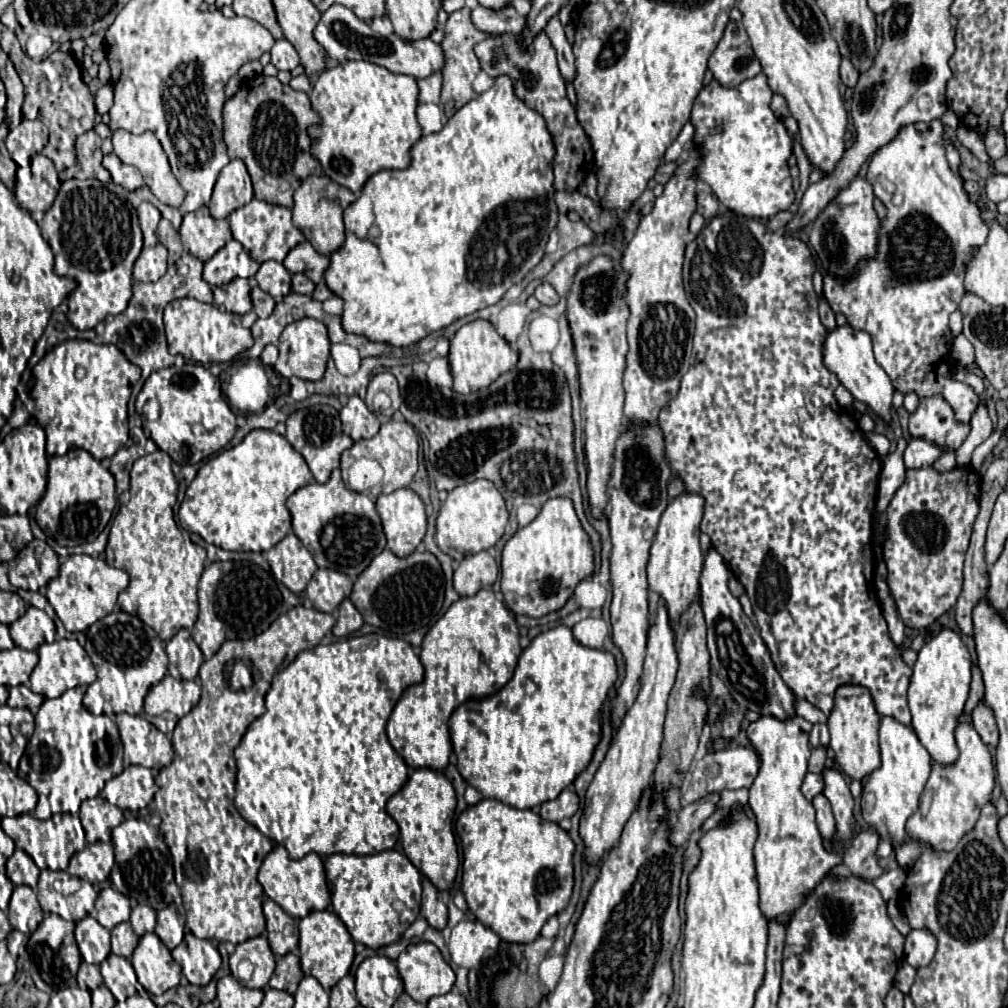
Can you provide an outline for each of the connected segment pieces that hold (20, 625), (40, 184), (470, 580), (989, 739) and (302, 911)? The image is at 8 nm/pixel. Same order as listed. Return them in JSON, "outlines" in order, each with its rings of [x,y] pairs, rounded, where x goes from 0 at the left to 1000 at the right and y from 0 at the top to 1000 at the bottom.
{"outlines":[[[[28,602],[26,608],[10,620],[14,638],[22,644],[38,644],[42,638],[52,638],[56,624],[54,616],[40,604]]],[[[42,152],[32,156],[30,166],[18,166],[14,193],[24,207],[44,211],[50,207],[58,191],[58,170],[54,168],[54,162]]],[[[476,547],[470,551],[462,551],[454,559],[450,566],[450,584],[454,590],[472,590],[476,584],[486,584],[492,572],[494,572],[494,559],[490,557],[490,553],[484,547]]],[[[972,695],[972,697],[968,699],[968,703],[964,705],[964,715],[966,715],[966,721],[968,721],[970,729],[974,731],[974,735],[976,735],[978,739],[988,741],[988,739],[990,739],[988,713],[986,713],[986,707],[976,699],[976,695]]],[[[280,838],[272,840],[266,850],[262,852],[258,864],[256,864],[256,874],[262,880],[262,886],[274,894],[286,908],[300,912],[310,904],[319,904],[327,900],[327,884],[323,878],[323,866],[321,866],[321,856],[313,846],[306,846],[300,852],[288,852],[284,842]]]]}

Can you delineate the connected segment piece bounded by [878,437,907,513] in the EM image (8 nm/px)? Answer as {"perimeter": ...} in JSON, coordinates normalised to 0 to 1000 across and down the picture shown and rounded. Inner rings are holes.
{"perimeter":[[[894,434],[891,438],[889,447],[881,449],[875,455],[875,471],[873,471],[873,481],[871,481],[871,507],[873,509],[879,507],[885,491],[897,479],[899,463],[896,457],[896,447],[899,442],[899,436]]]}

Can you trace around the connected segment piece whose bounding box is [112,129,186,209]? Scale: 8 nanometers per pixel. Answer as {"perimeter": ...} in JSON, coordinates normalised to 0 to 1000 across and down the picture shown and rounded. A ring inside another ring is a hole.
{"perimeter":[[[115,128],[113,134],[111,134],[111,142],[113,142],[113,152],[119,156],[121,162],[127,162],[127,164],[133,164],[139,168],[141,176],[143,176],[143,182],[149,186],[149,189],[163,201],[163,203],[169,203],[169,205],[179,205],[185,191],[183,188],[179,186],[179,182],[175,180],[175,176],[171,174],[169,170],[169,162],[167,162],[167,156],[159,144],[159,140],[147,130],[147,132],[141,132],[141,134],[131,134],[123,128]]]}

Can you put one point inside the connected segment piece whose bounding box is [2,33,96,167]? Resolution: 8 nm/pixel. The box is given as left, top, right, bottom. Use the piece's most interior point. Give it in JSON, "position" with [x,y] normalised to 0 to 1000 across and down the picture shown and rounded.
{"position":[61,98]}

